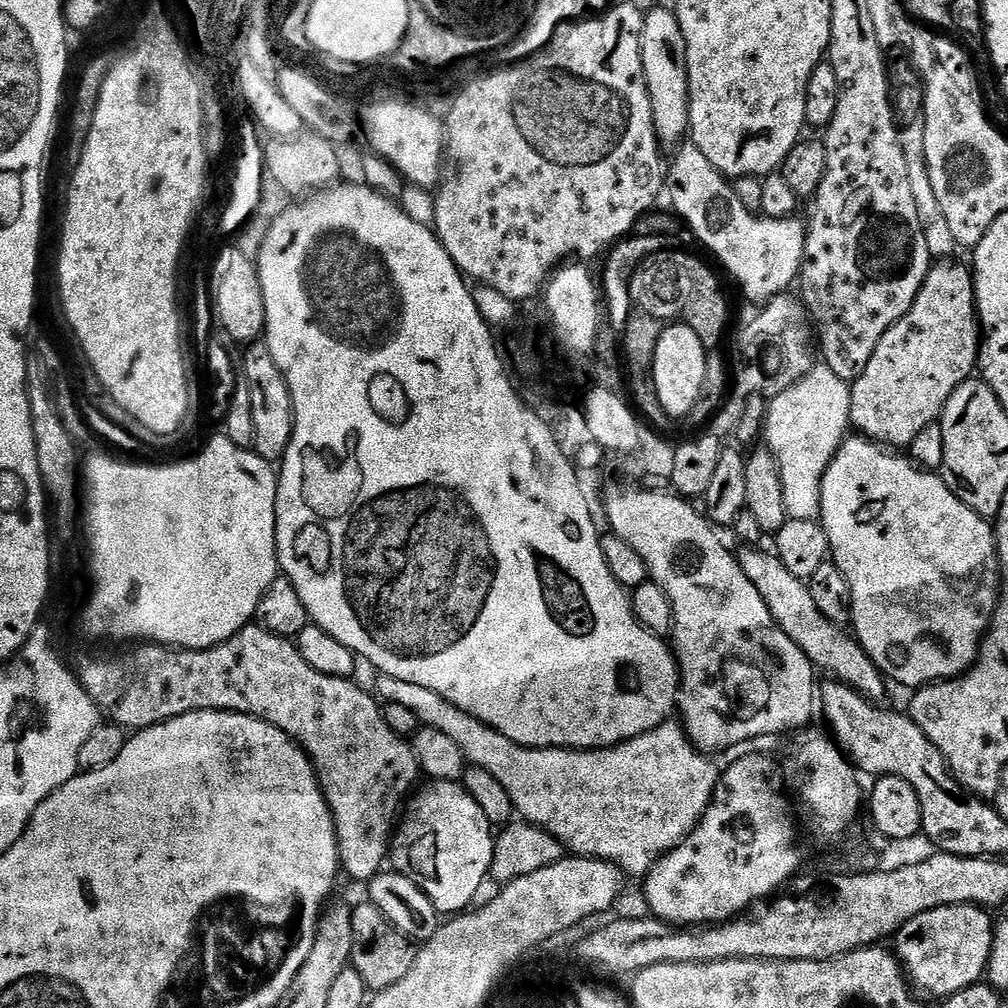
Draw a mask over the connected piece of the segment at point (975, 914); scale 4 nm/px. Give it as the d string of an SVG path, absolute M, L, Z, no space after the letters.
M952 904L949 908L935 908L908 920L894 937L894 955L900 961L913 989L921 988L928 996L947 998L966 990L985 979L992 949L993 917L975 904Z

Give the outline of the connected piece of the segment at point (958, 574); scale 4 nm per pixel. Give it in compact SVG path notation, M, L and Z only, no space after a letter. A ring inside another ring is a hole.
M852 434L845 439L830 462L826 474L822 478L822 506L820 507L820 523L824 525L828 535L831 563L844 572L846 582L858 586L864 591L864 600L868 603L868 616L872 619L872 648L876 665L889 681L897 680L905 684L908 690L919 690L929 684L942 680L954 680L964 675L976 661L980 653L980 642L996 613L996 600L1000 596L1002 569L996 553L996 533L993 525L985 517L980 516L970 506L966 506L956 497L952 487L946 483L943 475L932 470L925 470L912 463L907 455L885 450L875 440L867 439L859 434Z

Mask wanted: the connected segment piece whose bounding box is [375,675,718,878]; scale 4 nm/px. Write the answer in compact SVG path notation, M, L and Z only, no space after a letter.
M377 675L375 679L375 691L381 701L407 706L419 718L421 725L437 728L446 734L471 767L494 774L494 778L502 782L506 794L510 794L513 809L519 815L521 812L527 823L543 828L569 853L609 860L629 877L647 877L650 869L667 852L678 847L692 833L712 803L718 768L708 761L711 759L705 753L692 745L687 732L675 719L659 724L638 738L615 744L613 748L523 748L478 718L466 714L466 710L458 710L458 706L446 702L446 698L442 698L442 694L434 694L434 690L425 690L423 686L414 686L414 682L402 682L389 676Z

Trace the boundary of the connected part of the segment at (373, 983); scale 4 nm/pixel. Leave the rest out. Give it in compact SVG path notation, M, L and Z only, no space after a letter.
M371 902L363 903L352 908L354 946L350 964L358 970L358 974L362 974L362 982L366 982L369 990L373 993L384 992L390 986L394 986L394 982L402 982L402 978L410 974L418 948L393 926L390 918L386 918L386 914L378 910L378 906Z

